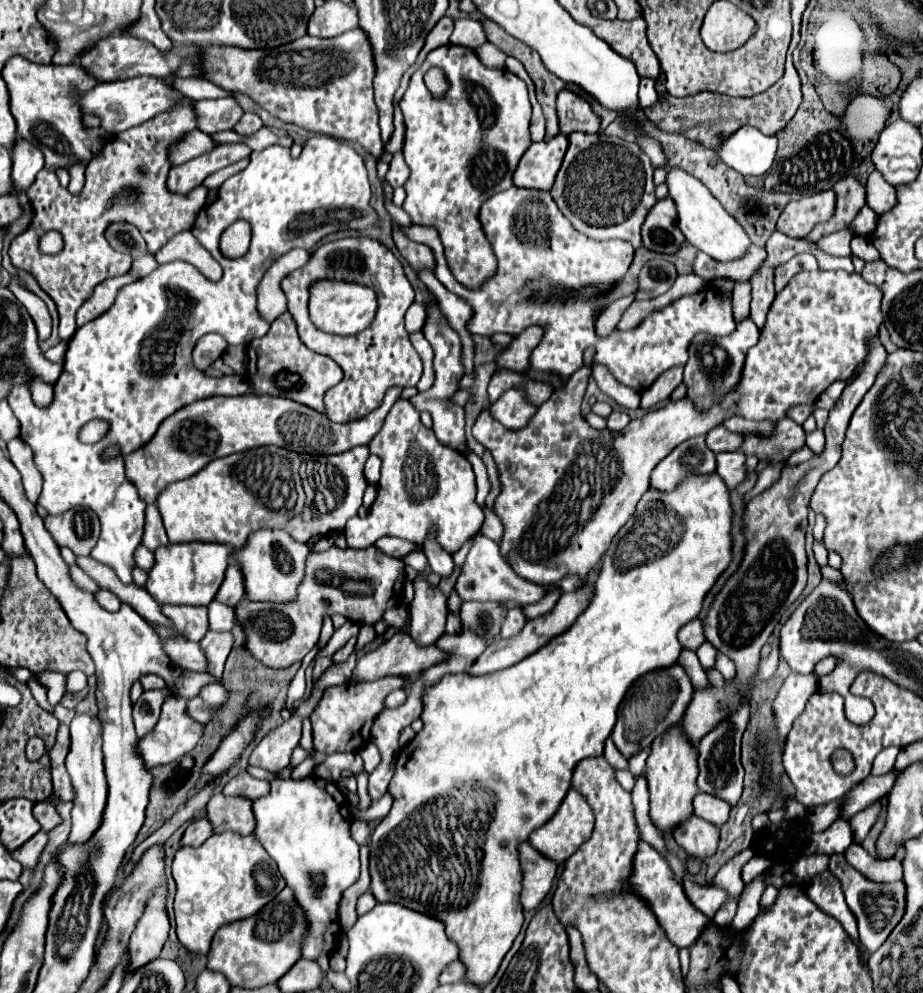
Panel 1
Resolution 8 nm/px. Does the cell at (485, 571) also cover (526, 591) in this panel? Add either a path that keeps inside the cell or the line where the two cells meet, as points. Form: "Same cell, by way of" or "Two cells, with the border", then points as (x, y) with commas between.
Same cell, by way of (495, 578), (513, 581)

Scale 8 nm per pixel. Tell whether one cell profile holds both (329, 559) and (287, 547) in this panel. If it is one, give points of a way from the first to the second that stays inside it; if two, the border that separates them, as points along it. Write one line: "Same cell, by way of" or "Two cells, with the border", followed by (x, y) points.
Two cells, with the border (247, 600), (259, 603), (294, 603), (297, 600), (298, 588), (301, 587), (302, 582), (305, 580), (306, 562), (307, 559), (309, 559), (311, 551)

